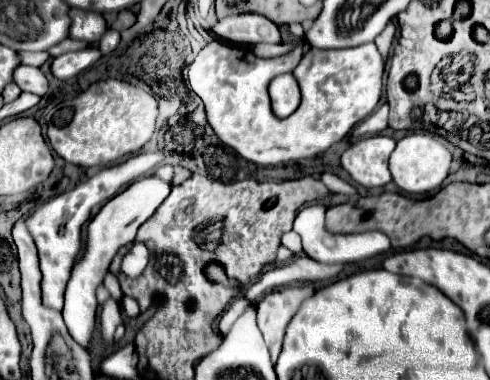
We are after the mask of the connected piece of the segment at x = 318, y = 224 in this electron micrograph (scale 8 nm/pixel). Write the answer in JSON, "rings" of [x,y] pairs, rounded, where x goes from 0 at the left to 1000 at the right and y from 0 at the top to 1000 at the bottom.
{"rings":[[[663,537],[622,542],[606,563],[602,595],[598,595],[598,605],[606,616],[614,616],[614,626],[618,626],[618,663],[631,679],[639,679],[643,689],[655,689],[655,695],[720,695],[720,689],[733,689],[733,684],[749,684],[765,668],[794,663],[794,653],[798,653],[794,626],[776,608],[733,616],[671,616],[663,605],[663,558],[667,558]]]}

